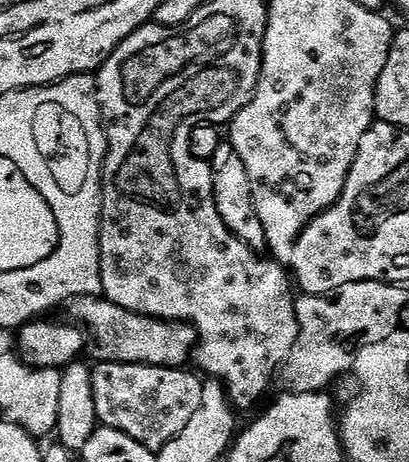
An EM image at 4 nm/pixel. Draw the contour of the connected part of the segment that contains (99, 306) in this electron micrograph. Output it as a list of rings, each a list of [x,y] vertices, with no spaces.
[[[103,296],[77,298],[71,303],[71,306],[73,314],[71,317],[77,323],[83,324],[85,327],[92,326],[92,334],[90,330],[90,354],[92,350],[97,363],[142,362],[146,366],[174,366],[180,368],[187,363],[184,362],[187,358],[189,361],[193,357],[198,339],[196,331],[186,322],[165,322],[162,318],[151,318],[145,314],[135,314],[118,304],[109,302]]]

